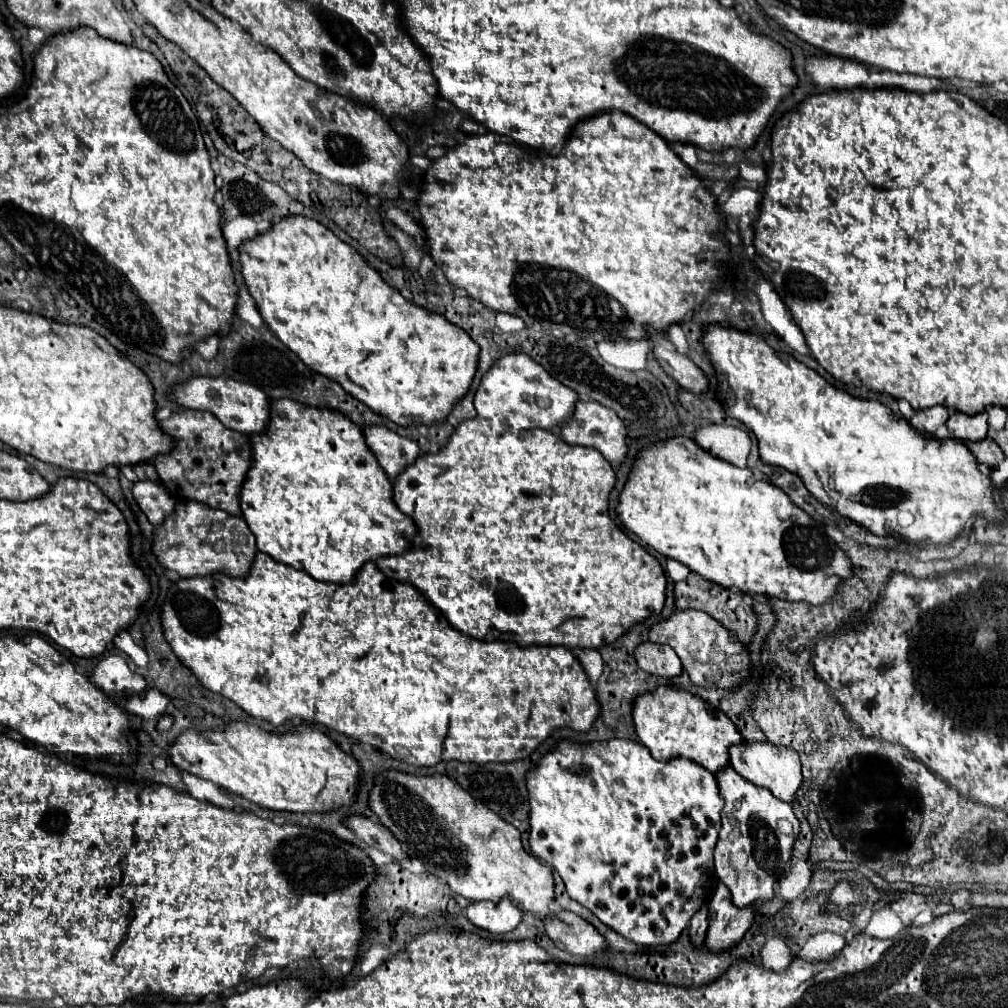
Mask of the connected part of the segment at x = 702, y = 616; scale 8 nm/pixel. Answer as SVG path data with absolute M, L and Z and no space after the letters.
M675 609L669 619L663 619L649 629L649 641L671 645L691 681L701 687L733 689L749 675L749 655L743 643L739 643L733 633L729 633L721 623L713 621L713 617L707 613L695 609Z

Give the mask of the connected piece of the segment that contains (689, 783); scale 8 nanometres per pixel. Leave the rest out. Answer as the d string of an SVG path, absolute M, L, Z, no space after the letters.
M563 739L549 753L545 753L525 777L527 777L527 789L529 789L531 853L559 873L571 899L579 901L605 925L609 925L611 929L615 929L629 941L635 941L637 945L667 945L667 943L677 941L681 931L689 925L691 917L711 899L719 881L715 867L713 867L713 849L715 849L719 829L721 829L723 799L719 795L715 775L709 773L707 769L701 769L701 765L693 765L693 761L689 761L687 757L673 757L673 761L657 761L651 757L649 749L643 743L631 741L631 739L593 741L593 743L583 743L583 745Z

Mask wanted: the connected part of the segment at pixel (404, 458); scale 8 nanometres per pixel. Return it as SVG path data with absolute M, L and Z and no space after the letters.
M367 425L363 429L365 441L371 449L371 453L377 457L379 465L389 477L399 475L409 463L413 463L421 449L415 441L383 427L383 425Z

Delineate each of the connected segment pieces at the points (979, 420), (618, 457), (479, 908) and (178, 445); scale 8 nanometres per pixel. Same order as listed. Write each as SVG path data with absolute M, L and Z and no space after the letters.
M955 411L947 421L949 437L959 441L981 441L987 437L987 413L981 411L977 415L967 415Z
M579 399L575 403L575 411L573 415L567 419L567 423L561 425L559 429L561 439L569 445L583 445L583 447L593 447L597 451L601 451L601 455L611 463L621 463L625 459L627 453L627 443L625 443L625 427L621 423L621 419L617 417L615 411L607 409L605 405L597 403L597 401L583 401Z
M477 901L467 909L467 917L473 925L489 931L489 933L507 933L513 931L521 921L521 911L517 905L505 901Z
M179 409L169 419L159 421L159 425L161 431L175 441L171 453L153 459L163 487L177 499L195 499L231 515L241 515L239 491L251 465L249 437L227 429L207 411Z

